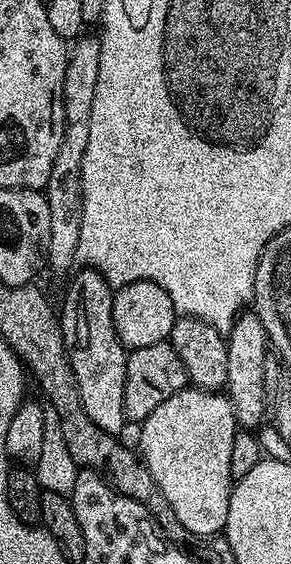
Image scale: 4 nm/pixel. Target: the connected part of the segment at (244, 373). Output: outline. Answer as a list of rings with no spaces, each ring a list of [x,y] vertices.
[[[244,311],[231,327],[226,342],[229,374],[225,392],[231,397],[236,425],[240,429],[258,429],[269,412],[269,393],[265,386],[265,358],[269,354],[269,341],[261,318],[254,311]]]

